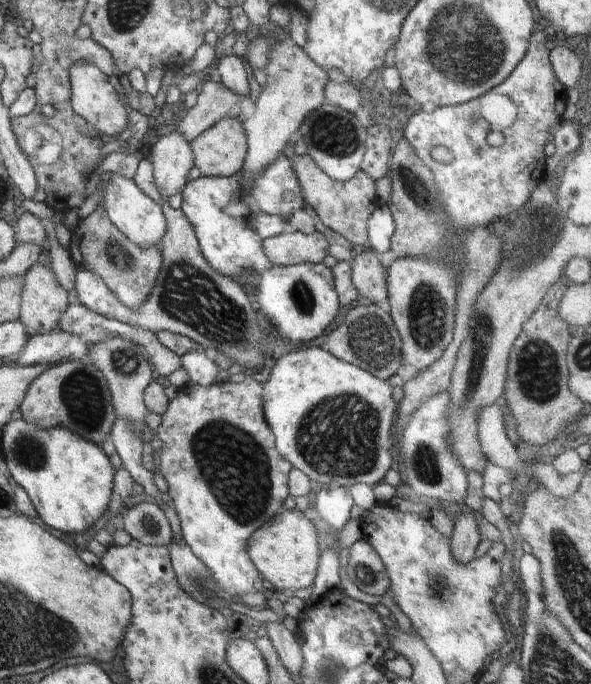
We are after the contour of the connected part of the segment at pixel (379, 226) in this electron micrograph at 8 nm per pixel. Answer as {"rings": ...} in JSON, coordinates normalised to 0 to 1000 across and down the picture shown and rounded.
{"rings":[[[655,300],[636,301],[619,322],[626,364],[635,370],[651,370],[660,364],[660,348],[667,342],[667,322]]]}

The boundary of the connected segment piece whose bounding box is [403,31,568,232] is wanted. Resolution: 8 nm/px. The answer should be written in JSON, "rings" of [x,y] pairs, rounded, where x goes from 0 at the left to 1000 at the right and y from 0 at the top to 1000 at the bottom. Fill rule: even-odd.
{"rings":[[[904,45],[887,85],[860,114],[836,129],[849,132],[849,137],[860,140],[876,158],[870,184],[849,190],[851,211],[839,216],[826,211],[829,181],[812,170],[812,149],[805,145],[787,152],[739,156],[729,165],[709,159],[694,170],[682,190],[684,202],[694,208],[704,228],[721,240],[721,246],[731,249],[734,275],[748,287],[739,292],[772,339],[826,330],[826,325],[839,325],[871,310],[893,295],[900,278],[920,265],[926,230],[920,216],[936,205],[939,189],[954,175],[961,149],[959,129],[941,117],[931,96],[922,54],[920,45]],[[738,213],[758,216],[766,225],[765,237],[753,240],[736,235],[726,224]]]}

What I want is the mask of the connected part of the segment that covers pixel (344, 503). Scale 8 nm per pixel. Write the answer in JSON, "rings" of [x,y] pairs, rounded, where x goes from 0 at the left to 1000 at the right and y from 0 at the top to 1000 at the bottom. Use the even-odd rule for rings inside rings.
{"rings":[[[555,711],[535,722],[533,751],[569,775],[575,775],[592,759],[599,740],[596,722],[579,711]]]}

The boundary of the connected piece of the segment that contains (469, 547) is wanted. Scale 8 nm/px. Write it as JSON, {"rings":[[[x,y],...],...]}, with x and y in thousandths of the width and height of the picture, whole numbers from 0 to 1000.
{"rings":[[[785,746],[770,763],[766,778],[758,785],[766,817],[775,826],[787,826],[802,817],[805,798],[816,789],[805,765],[805,747]]]}

